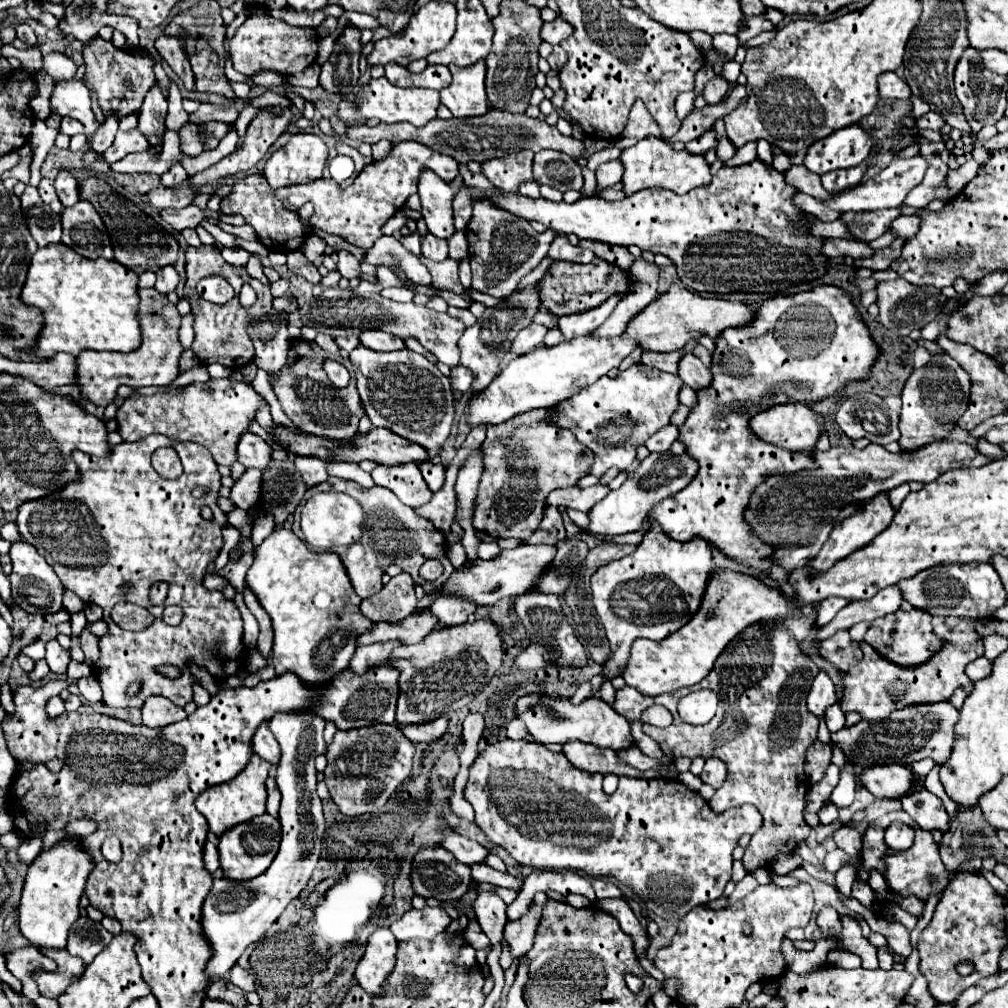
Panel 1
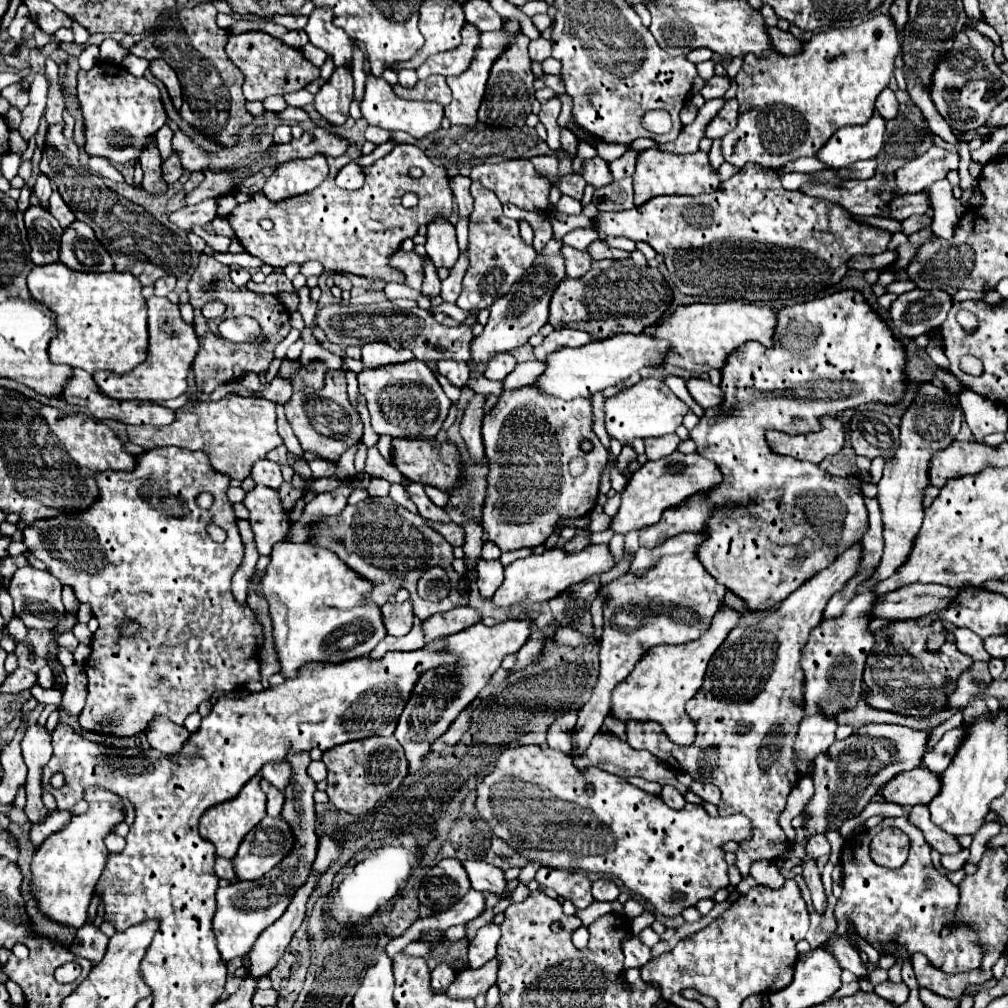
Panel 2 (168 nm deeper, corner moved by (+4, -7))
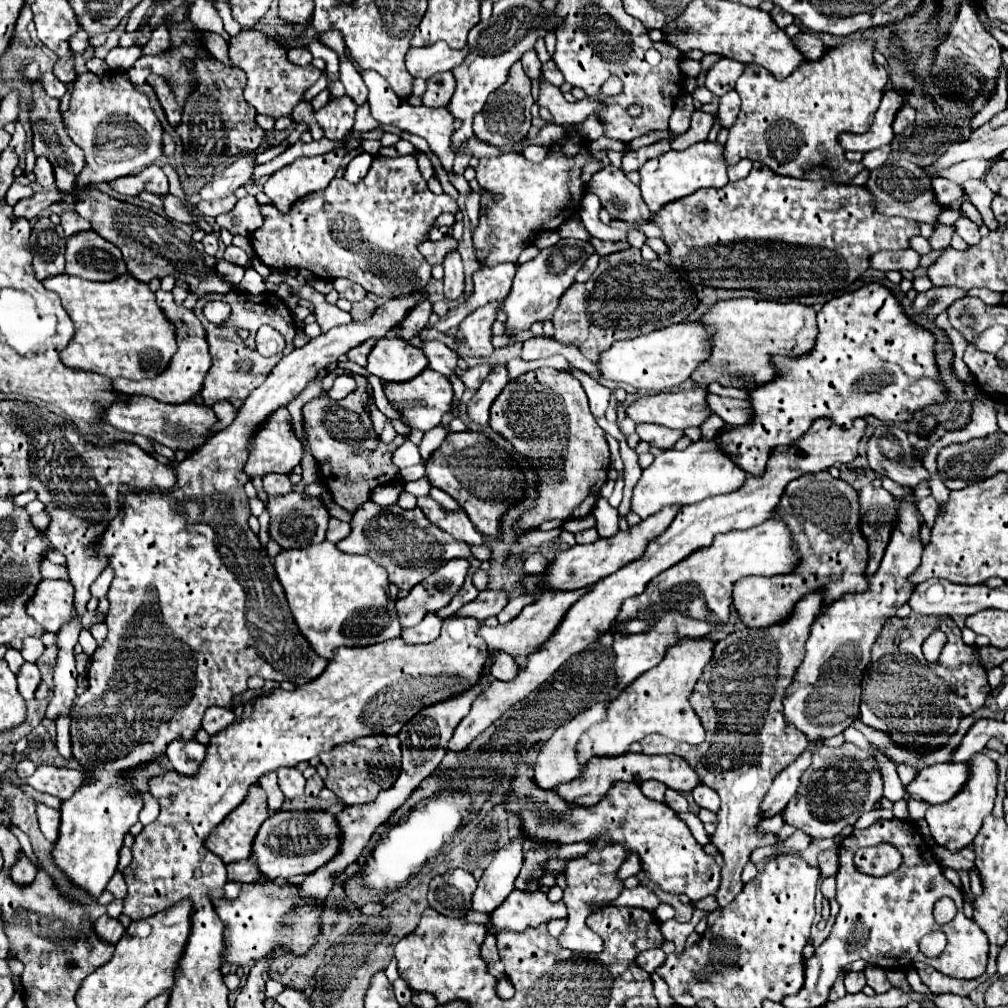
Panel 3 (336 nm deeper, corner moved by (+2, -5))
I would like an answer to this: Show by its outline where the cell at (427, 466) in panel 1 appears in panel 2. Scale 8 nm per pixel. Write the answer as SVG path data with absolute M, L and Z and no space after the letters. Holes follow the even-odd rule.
M425 486L427 490L427 496L431 498L431 502L435 502L435 506L447 506L447 500L449 500L449 494L439 490L439 488L433 488L433 486Z

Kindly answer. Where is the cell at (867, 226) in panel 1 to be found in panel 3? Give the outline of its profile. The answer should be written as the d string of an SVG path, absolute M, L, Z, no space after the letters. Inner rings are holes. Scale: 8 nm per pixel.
M933 178L933 194L935 194L935 200L939 204L951 206L953 202L963 198L963 186L953 184L953 182L945 180L945 178Z

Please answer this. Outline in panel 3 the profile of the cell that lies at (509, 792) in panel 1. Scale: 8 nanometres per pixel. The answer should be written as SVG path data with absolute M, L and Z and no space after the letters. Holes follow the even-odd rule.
M517 764L515 766L515 776L511 778L511 788L509 792L503 796L503 806L513 812L521 824L525 824L525 838L527 840L549 840L549 844L571 844L571 842L591 842L591 848L605 848L611 844L621 844L627 852L633 852L641 858L641 866L643 872L647 874L649 880L653 880L663 892L669 894L687 894L693 902L715 894L719 884L721 884L721 870L715 864L713 856L705 854L703 846L693 838L689 826L679 818L677 812L673 812L667 804L663 802L655 802L651 798L647 798L639 784L633 782L617 782L613 784L613 788L609 788L609 792L597 802L597 806L593 808L577 808L575 804L565 804L559 796L557 790L549 790L545 792L543 788L537 788L537 784L533 784L533 766L527 764Z

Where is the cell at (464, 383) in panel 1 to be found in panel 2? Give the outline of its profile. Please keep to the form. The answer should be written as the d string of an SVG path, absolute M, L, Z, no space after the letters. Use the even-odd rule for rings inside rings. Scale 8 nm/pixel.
M437 360L435 362L435 370L445 376L447 380L451 380L451 384L455 386L465 386L465 382L469 380L469 366L467 362L455 362L455 360Z

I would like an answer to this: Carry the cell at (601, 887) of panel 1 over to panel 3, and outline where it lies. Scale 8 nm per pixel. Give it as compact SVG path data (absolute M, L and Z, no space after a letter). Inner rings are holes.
M629 854L627 856L627 860L625 860L625 864L621 864L621 868L619 868L619 872L617 872L617 880L625 880L625 878L629 878L629 876L635 876L635 874L639 874L641 872L641 864L639 864L639 858L635 856L635 854Z

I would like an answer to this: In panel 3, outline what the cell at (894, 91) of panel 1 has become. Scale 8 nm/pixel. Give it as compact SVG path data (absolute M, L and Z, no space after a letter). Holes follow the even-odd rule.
M903 104L903 106L901 106L901 112L897 112L897 116L895 116L895 120L893 120L893 130L895 130L895 134L901 134L913 120L915 120L915 110L913 110L909 104Z

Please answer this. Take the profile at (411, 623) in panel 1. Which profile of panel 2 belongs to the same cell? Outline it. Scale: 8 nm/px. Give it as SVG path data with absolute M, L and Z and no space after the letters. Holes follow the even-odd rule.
M465 606L465 608L453 608L443 614L435 614L433 618L423 622L423 630L427 634L427 642L433 642L441 636L457 634L459 630L465 630L477 622L481 622L481 612L471 606Z

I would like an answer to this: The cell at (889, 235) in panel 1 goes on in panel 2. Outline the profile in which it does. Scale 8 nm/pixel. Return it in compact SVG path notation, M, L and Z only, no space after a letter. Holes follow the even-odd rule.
M926 214L912 215L902 222L903 227L902 232L909 236L920 229L930 227L932 221L933 221L932 217Z

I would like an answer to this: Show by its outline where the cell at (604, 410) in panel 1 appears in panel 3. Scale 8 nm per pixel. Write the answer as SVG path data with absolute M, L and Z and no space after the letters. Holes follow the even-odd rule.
M705 390L643 394L627 406L627 416L635 424L661 424L681 430L699 426L711 414L705 394Z

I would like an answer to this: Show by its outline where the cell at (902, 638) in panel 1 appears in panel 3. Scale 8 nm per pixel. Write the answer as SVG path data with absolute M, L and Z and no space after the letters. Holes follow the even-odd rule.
M949 616L943 630L949 642L941 660L925 662L919 654L925 634L915 624L915 618L891 618L871 650L871 664L863 676L861 720L877 730L889 732L895 742L909 748L935 748L945 744L957 730L959 718L981 708L991 690L987 672L979 664L979 650L963 644L961 630Z

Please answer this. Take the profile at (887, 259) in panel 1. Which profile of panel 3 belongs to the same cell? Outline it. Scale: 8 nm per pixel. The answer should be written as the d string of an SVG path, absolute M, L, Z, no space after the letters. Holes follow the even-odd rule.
M935 224L935 230L933 230L933 236L929 238L929 244L931 244L931 254L929 256L939 256L943 252L943 248L949 246L949 240L951 240L951 234L955 232L953 226L941 226L941 224Z

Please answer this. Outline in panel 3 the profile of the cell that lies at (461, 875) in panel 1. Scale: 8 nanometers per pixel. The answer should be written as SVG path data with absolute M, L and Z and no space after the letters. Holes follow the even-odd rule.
M453 868L445 874L435 876L429 882L429 906L437 912L457 918L471 910L471 894L477 888L477 882L471 872L463 868Z

